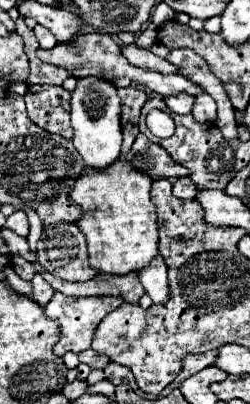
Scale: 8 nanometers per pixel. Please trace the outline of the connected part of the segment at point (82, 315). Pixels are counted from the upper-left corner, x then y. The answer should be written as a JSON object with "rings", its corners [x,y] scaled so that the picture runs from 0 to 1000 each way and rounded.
{"rings":[[[220,728],[212,743],[180,757],[180,772],[188,782],[236,792],[244,802],[244,837],[236,847],[220,851],[212,871],[228,881],[252,881],[260,871],[332,871],[348,861],[364,861],[364,847],[372,847],[372,827],[396,807],[396,797],[436,777],[452,772],[460,762],[476,762],[492,752],[492,738],[460,738],[460,733],[348,733],[348,738],[284,738],[284,733],[260,733],[260,728]]]}

